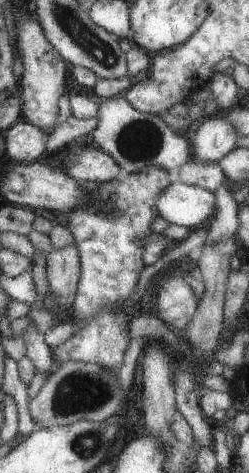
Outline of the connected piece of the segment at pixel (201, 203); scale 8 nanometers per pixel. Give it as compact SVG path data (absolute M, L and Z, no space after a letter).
M170 184L159 194L156 208L167 224L195 230L207 225L214 216L216 197L200 187Z

